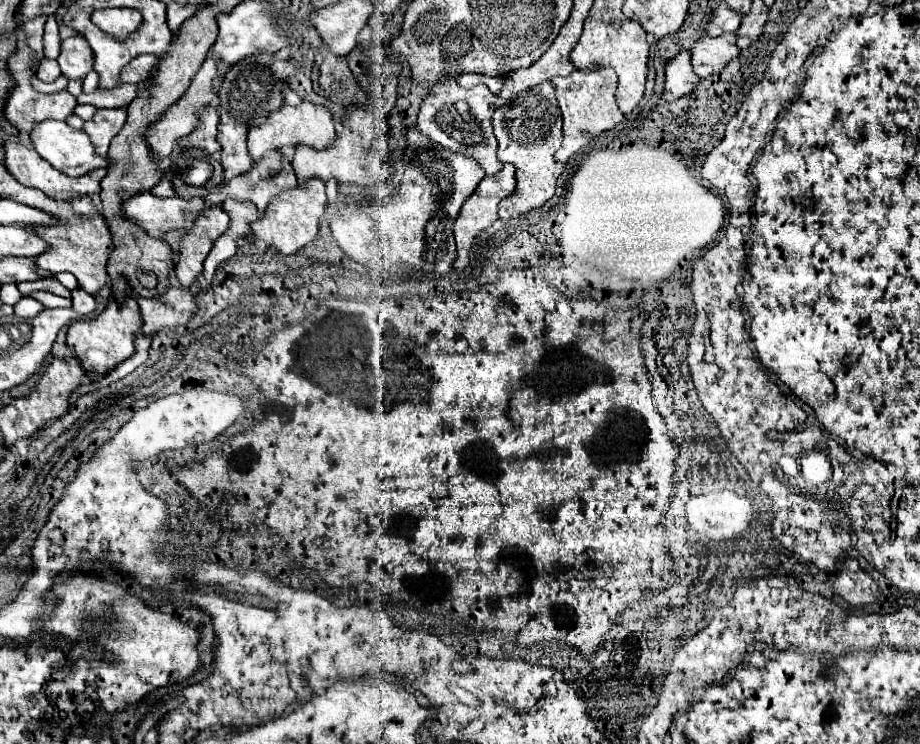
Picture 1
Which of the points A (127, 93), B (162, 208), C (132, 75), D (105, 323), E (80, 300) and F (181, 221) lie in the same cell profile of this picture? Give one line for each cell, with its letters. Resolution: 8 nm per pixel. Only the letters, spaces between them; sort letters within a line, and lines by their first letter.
A
B F
C
D
E

